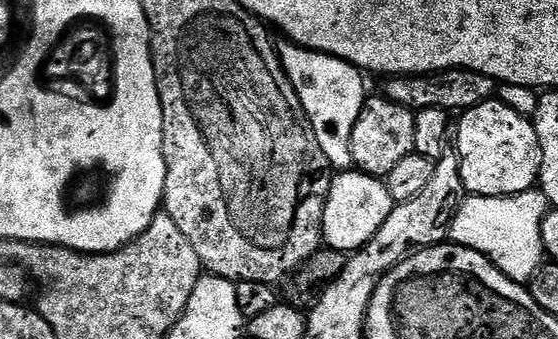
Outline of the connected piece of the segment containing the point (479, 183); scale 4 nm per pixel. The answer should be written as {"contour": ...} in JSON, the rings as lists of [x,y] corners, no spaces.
{"contour":[[[498,99],[462,110],[460,117],[463,118],[459,130],[453,133],[453,145],[455,141],[459,152],[460,186],[472,197],[515,197],[519,193],[531,193],[541,167],[541,147],[534,124]]]}

